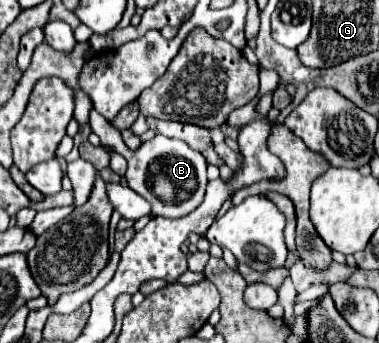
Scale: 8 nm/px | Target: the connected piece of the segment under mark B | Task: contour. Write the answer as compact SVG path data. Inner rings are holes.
M95 108L89 114L89 122L91 122L93 132L101 138L103 144L119 148L119 152L125 156L127 184L131 190L135 190L139 196L143 196L151 204L153 216L181 218L181 216L193 212L201 204L201 200L205 196L205 186L207 186L207 176L205 176L207 162L201 152L191 150L181 140L173 140L173 138L165 138L165 136L155 136L153 140L141 144L137 150L129 150L121 138L121 132L117 128L113 128ZM155 178L161 182L159 186L155 186Z

